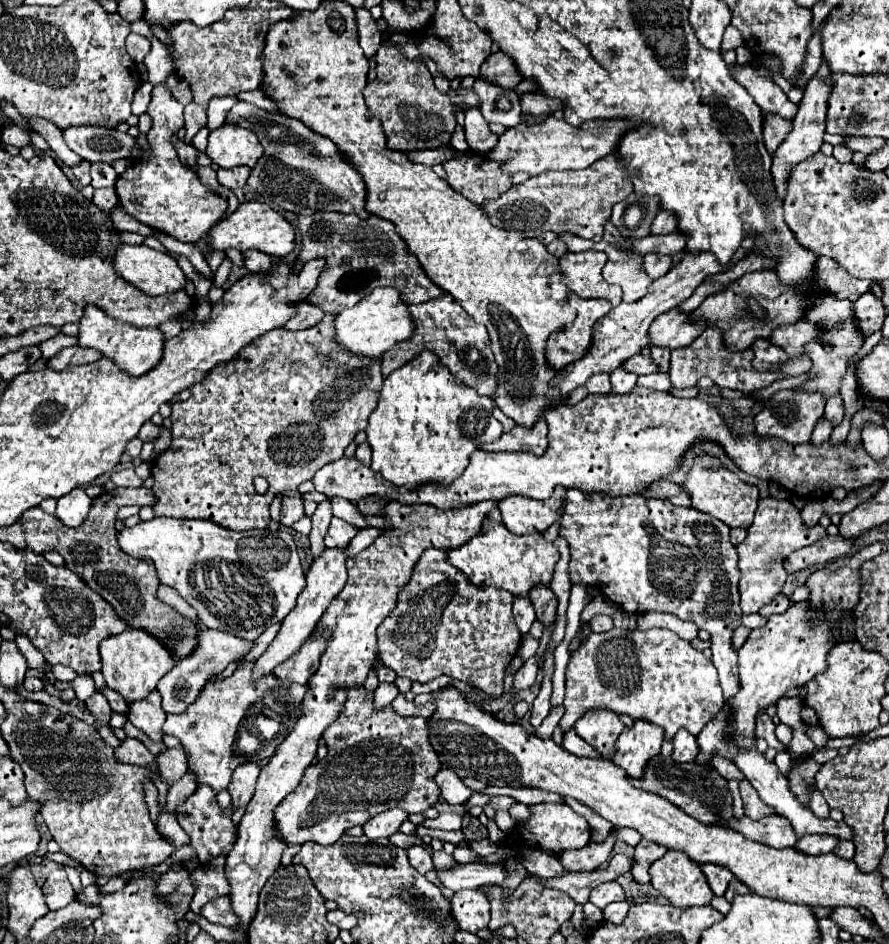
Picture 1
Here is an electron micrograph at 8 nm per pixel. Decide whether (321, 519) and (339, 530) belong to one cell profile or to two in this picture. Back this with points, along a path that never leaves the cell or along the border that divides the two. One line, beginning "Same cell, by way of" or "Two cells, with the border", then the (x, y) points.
Two cells, with the border (326, 548), (326, 545), (324, 544), (324, 536), (328, 531), (333, 516)

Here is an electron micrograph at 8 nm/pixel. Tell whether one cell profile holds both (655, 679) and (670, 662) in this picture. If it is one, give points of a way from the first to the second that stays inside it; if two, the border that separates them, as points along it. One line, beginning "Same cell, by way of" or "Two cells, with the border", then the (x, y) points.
Same cell, by way of (660, 672)

